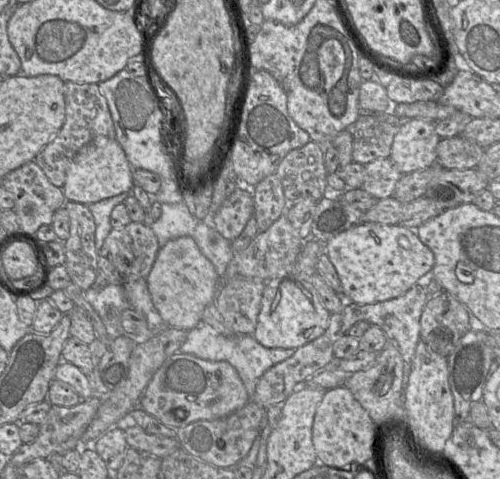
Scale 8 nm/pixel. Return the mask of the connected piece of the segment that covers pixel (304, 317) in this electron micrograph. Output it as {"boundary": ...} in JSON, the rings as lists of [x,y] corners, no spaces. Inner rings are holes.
{"boundary":[[[290,275],[276,277],[265,284],[253,336],[266,348],[297,349],[326,331],[330,315],[309,283],[301,283]]]}

